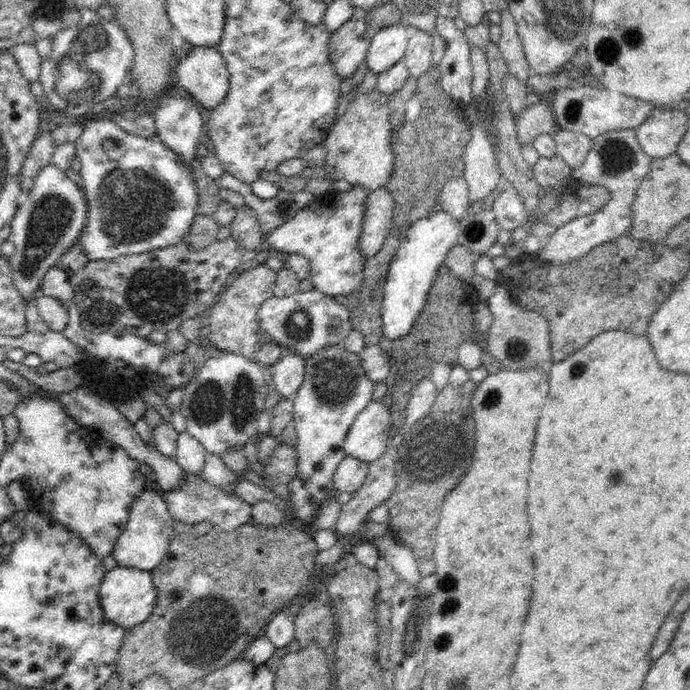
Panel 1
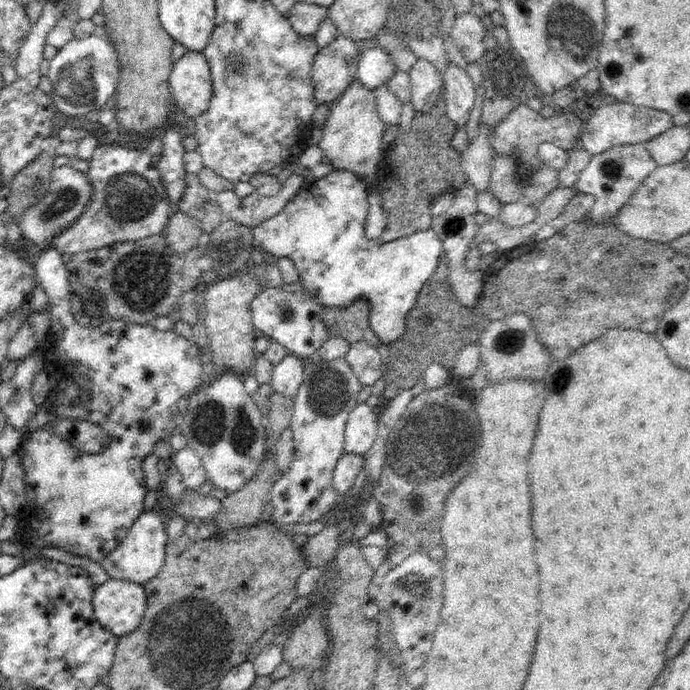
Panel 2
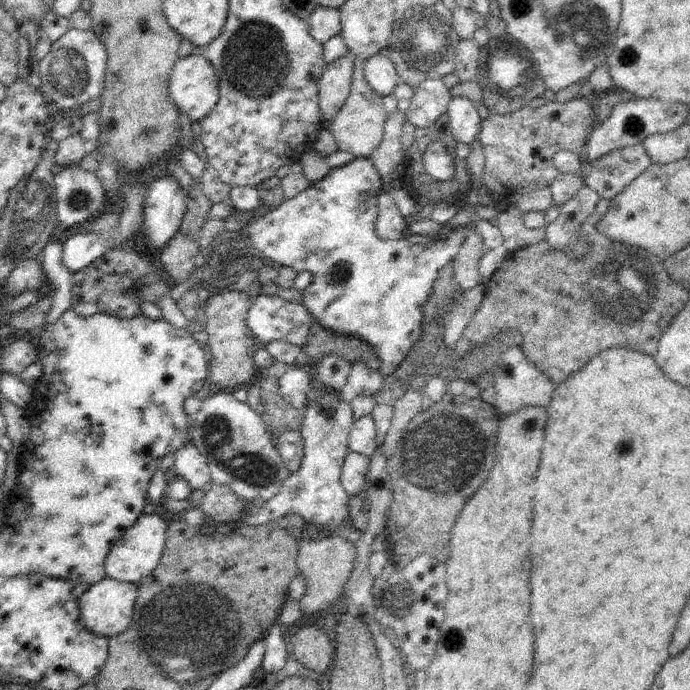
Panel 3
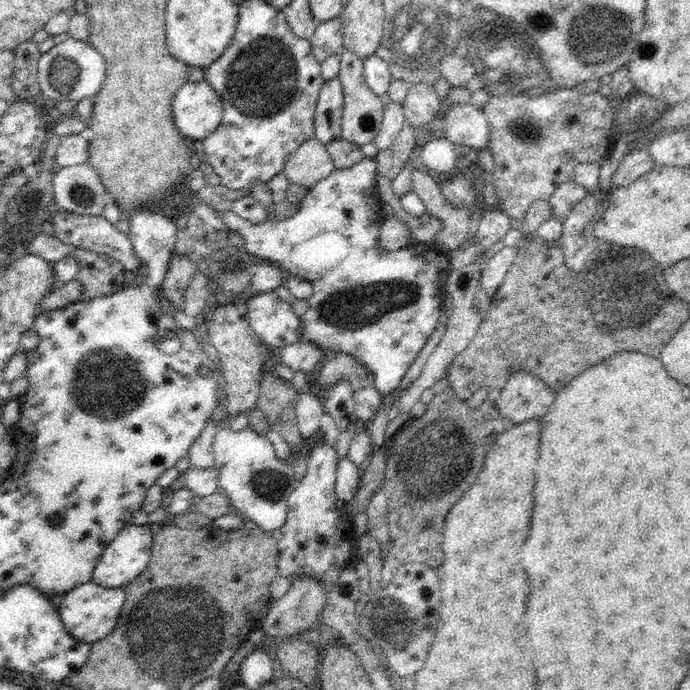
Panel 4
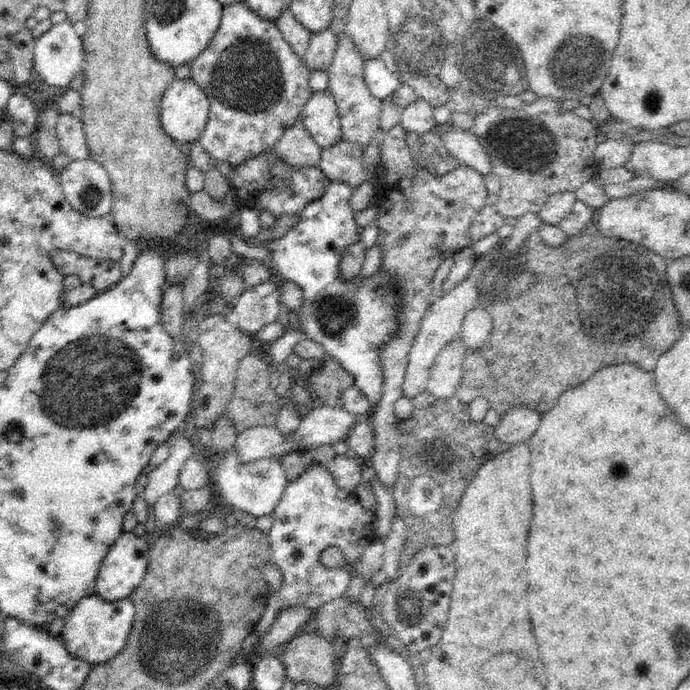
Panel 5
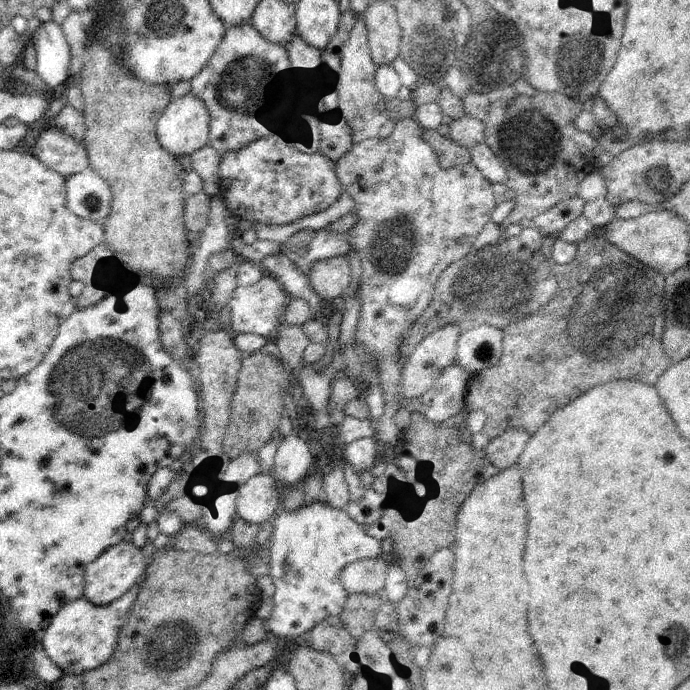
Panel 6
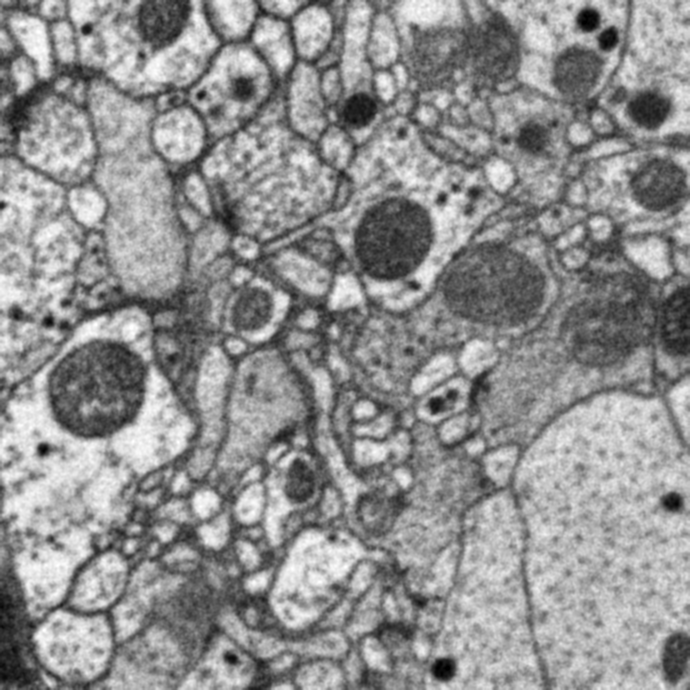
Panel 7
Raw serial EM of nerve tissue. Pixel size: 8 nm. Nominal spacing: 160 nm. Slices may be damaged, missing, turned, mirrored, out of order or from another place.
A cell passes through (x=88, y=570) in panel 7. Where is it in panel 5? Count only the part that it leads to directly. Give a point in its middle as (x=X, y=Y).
(x=125, y=567)

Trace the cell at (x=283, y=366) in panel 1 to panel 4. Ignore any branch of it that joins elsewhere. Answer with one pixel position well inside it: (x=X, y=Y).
(x=309, y=408)

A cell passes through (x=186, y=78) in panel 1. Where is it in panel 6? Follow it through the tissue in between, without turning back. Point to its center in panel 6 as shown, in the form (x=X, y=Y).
(x=184, y=129)

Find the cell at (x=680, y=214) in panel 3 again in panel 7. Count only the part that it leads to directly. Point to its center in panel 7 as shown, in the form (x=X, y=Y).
(x=652, y=255)

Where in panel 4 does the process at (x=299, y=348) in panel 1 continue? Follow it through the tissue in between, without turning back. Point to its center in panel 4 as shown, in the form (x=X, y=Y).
(x=276, y=323)

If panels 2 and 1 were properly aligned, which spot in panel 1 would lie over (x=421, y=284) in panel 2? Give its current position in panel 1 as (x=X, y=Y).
(x=433, y=287)

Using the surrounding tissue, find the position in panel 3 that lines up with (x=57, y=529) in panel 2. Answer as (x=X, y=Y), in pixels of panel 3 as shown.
(x=54, y=521)

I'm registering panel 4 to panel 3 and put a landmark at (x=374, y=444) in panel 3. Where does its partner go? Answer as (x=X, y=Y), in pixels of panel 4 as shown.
(x=372, y=450)

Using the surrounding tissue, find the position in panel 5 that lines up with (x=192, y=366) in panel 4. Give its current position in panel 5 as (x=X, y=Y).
(x=176, y=359)

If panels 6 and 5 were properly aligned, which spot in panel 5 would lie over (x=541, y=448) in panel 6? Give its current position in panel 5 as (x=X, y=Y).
(x=542, y=446)

